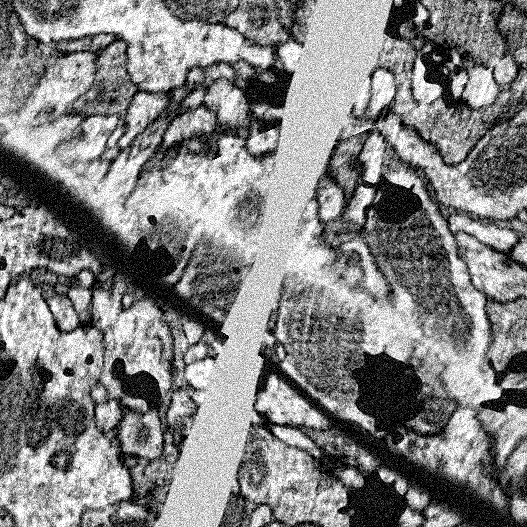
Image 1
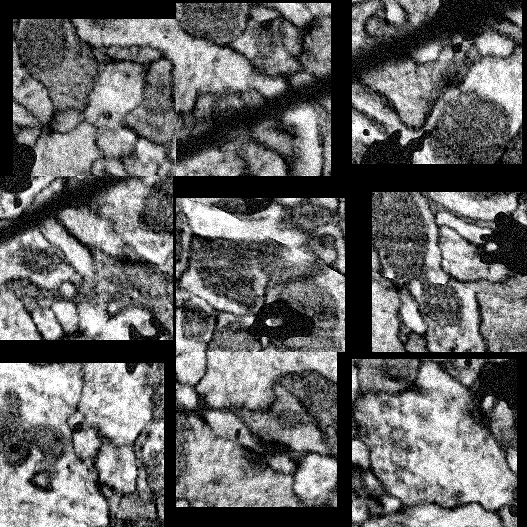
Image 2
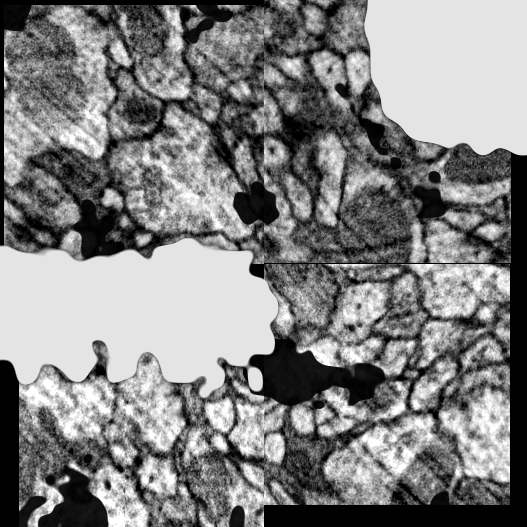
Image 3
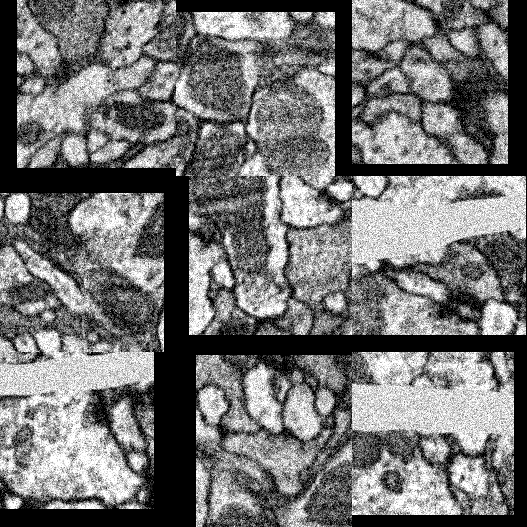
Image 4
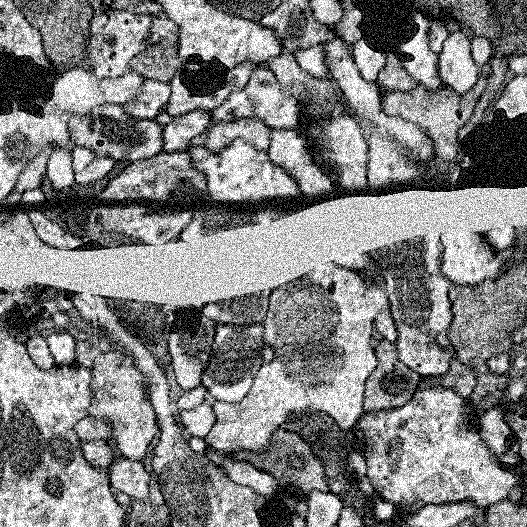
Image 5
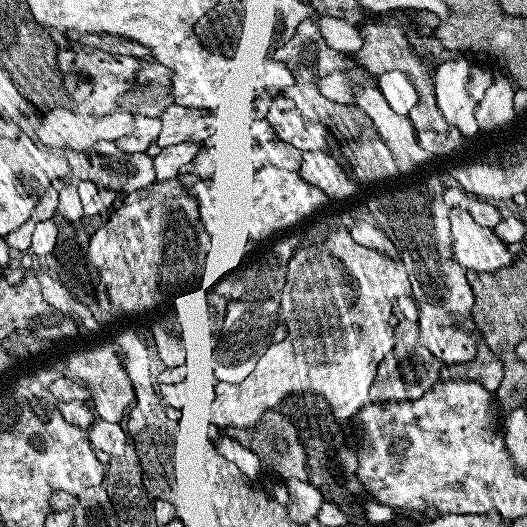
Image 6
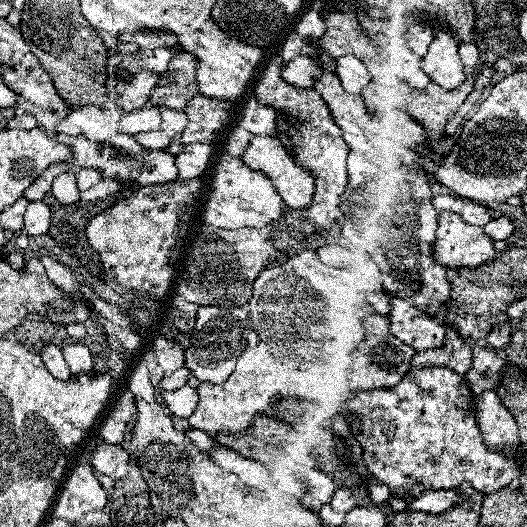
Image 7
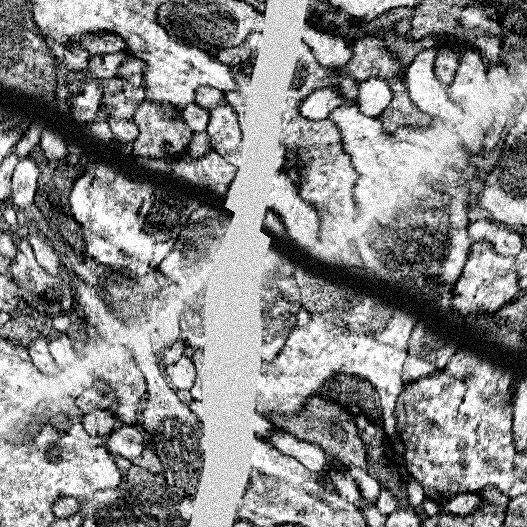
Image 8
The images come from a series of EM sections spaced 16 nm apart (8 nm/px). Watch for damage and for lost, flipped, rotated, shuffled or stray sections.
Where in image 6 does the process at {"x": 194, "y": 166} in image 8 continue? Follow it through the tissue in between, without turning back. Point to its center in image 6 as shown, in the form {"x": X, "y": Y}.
{"x": 210, "y": 159}

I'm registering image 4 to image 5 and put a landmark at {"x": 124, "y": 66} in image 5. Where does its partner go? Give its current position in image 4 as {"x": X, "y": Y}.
{"x": 138, "y": 53}

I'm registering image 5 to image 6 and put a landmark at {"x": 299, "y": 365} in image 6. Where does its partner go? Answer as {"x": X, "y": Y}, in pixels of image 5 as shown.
{"x": 295, "y": 384}

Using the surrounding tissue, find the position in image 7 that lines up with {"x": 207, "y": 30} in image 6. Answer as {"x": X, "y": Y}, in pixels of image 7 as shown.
{"x": 224, "y": 14}

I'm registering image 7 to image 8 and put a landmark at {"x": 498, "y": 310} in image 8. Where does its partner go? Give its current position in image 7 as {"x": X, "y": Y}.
{"x": 477, "y": 266}

